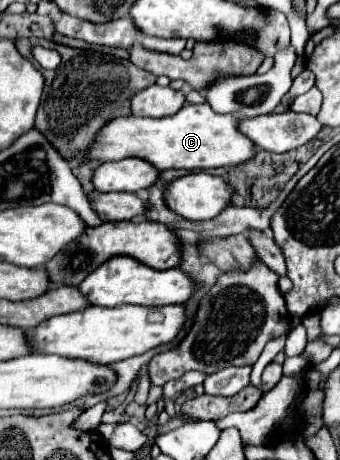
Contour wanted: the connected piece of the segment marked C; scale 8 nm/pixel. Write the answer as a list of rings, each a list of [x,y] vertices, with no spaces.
[[[184,104],[180,112],[166,118],[114,118],[96,134],[92,150],[88,150],[88,162],[110,162],[122,158],[142,158],[158,170],[184,168],[184,170],[208,170],[208,168],[232,168],[250,160],[254,144],[236,130],[238,118],[232,114],[216,114],[208,104]]]

